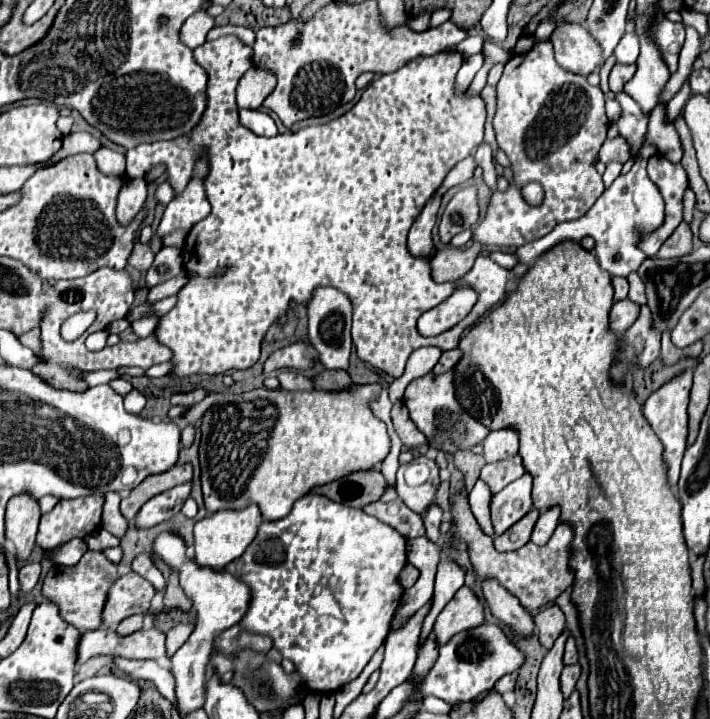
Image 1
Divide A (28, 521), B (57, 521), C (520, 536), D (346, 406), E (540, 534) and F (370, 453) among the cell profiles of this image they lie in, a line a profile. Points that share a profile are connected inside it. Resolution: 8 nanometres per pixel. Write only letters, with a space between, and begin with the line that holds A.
A
B
C
D F
E

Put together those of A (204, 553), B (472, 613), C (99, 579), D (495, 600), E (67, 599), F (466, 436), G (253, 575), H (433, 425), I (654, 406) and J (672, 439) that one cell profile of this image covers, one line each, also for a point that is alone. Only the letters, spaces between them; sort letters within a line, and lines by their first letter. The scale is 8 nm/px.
A
B
C E
D
F H
G
I J

